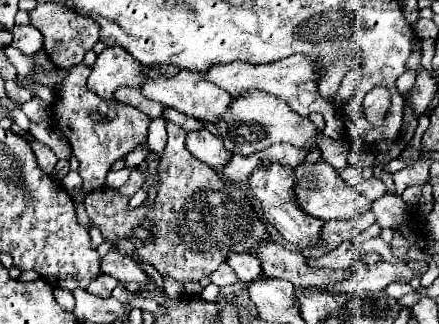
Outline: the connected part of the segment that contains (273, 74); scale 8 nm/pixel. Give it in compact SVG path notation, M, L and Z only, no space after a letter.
M291 55L283 61L277 61L277 63L267 63L267 65L251 65L251 63L243 63L243 61L237 61L237 63L231 63L231 65L215 65L211 67L207 73L205 73L207 81L223 87L231 97L239 97L243 95L245 91L265 91L269 95L275 95L275 97L281 97L283 101L287 101L287 105L299 113L301 117L307 117L309 113L317 111L325 117L325 131L329 131L329 137L331 139L339 139L343 135L343 121L339 117L339 111L335 109L333 103L329 101L323 101L317 93L317 77L313 73L313 67L311 67L311 61L305 57L305 55Z

